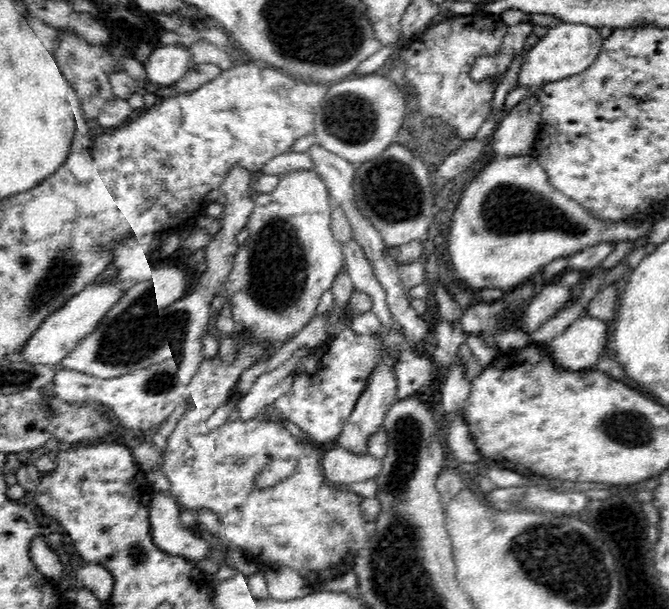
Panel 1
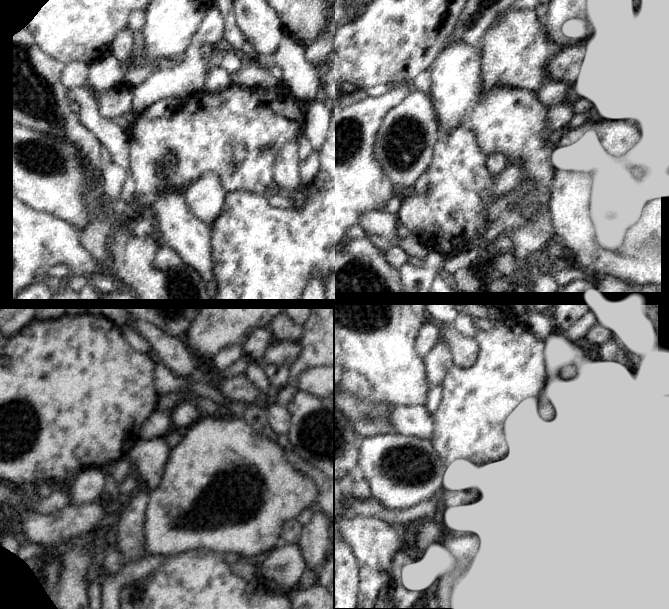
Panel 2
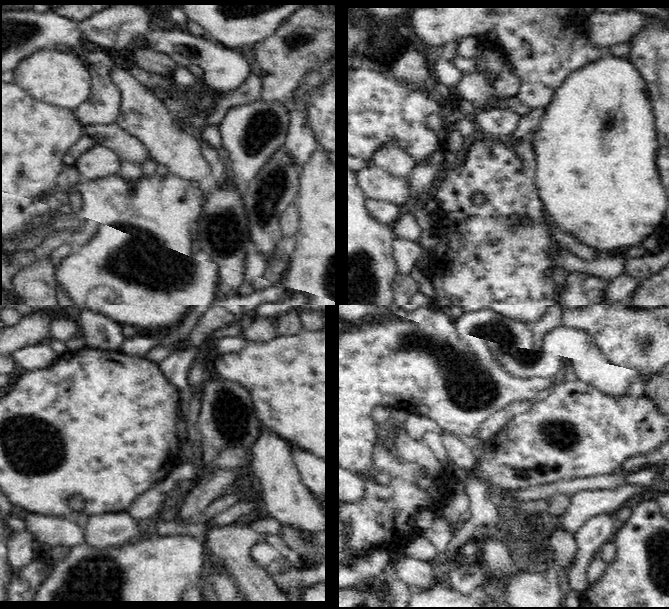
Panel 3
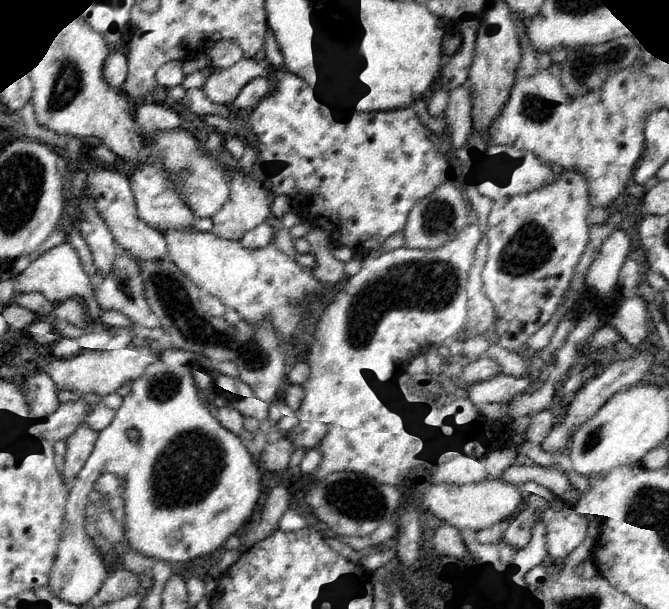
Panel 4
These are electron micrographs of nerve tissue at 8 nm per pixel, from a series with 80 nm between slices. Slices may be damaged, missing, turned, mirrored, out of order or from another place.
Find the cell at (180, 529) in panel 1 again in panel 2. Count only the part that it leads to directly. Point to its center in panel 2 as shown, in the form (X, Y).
(259, 22)

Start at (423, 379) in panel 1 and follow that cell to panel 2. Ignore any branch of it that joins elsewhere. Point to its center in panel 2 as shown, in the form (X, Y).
(264, 256)

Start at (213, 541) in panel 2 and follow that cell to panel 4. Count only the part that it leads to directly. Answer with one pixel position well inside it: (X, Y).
(188, 485)

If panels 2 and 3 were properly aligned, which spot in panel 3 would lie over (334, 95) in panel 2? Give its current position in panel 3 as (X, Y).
(492, 455)

